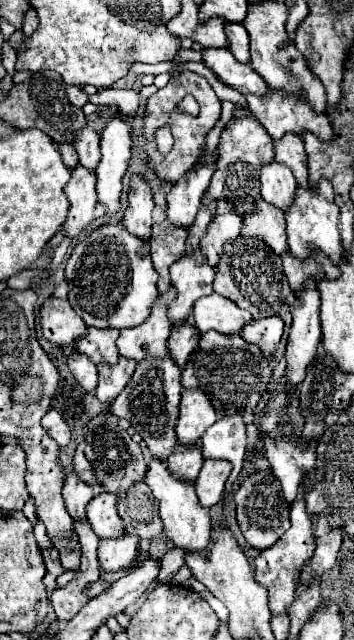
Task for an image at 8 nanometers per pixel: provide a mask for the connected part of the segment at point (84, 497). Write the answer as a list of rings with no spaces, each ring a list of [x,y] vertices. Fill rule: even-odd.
[[[76,473],[66,475],[62,497],[66,501],[66,509],[74,521],[86,521],[86,507],[94,497],[94,489],[82,483]]]

